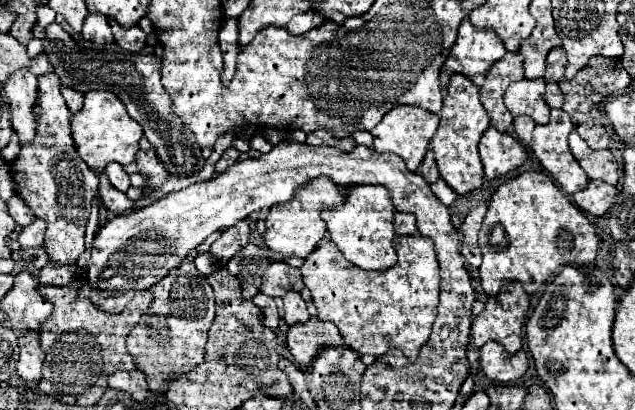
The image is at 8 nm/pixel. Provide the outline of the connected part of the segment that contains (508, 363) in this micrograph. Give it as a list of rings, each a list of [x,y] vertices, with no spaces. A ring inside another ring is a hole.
[[[489,341],[481,347],[481,369],[493,381],[515,381],[527,371],[527,355],[525,351],[509,355],[499,343]]]

